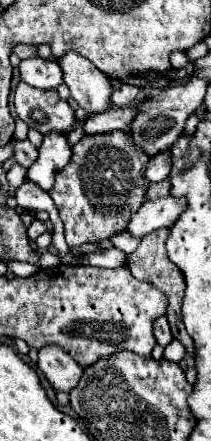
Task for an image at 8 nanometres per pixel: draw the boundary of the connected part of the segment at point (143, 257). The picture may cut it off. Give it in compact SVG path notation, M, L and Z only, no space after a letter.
M163 228L163 230L155 230L155 232L143 236L143 238L141 238L141 244L137 246L137 250L131 252L131 254L127 256L127 266L129 266L131 274L133 274L137 280L151 282L151 284L157 286L165 296L169 296L167 320L169 320L169 326L171 326L173 338L179 340L191 356L195 356L193 340L191 340L191 336L187 334L187 330L185 330L185 326L183 326L183 320L181 320L181 302L183 302L183 292L185 292L185 280L183 280L183 274L171 264L171 260L167 260L167 250L165 250L167 232L169 232L169 230Z

